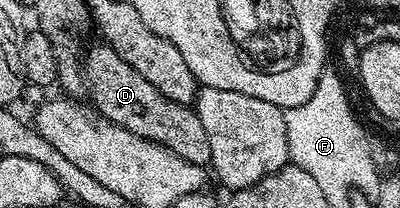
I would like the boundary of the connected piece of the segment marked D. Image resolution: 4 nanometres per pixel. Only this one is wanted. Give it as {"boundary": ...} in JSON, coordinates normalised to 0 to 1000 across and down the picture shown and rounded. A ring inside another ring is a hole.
{"boundary":[[[243,202],[233,236],[215,245],[208,269],[208,341],[213,356],[213,399],[218,409],[218,462],[228,486],[230,514],[250,538],[263,572],[280,596],[308,606],[328,625],[328,644],[348,644],[348,663],[368,663],[418,721],[428,740],[448,740],[448,760],[468,760],[468,779],[488,779],[505,798],[528,793],[528,683],[518,668],[518,625],[508,625],[508,587],[498,587],[490,534],[475,505],[428,490],[428,471],[408,471],[358,356],[348,356],[333,322],[318,317],[288,240],[278,240],[270,212]]]}

